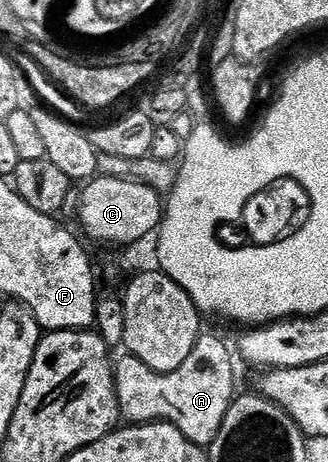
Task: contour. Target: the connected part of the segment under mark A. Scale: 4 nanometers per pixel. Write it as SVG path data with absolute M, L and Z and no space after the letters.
M201 334L197 338L189 358L185 358L185 362L181 362L181 366L177 366L177 370L172 372L154 372L136 356L123 354L113 364L120 417L131 426L166 422L181 430L181 434L185 434L189 442L200 446L211 445L237 395L236 357L233 352L232 356L221 337L207 334Z

